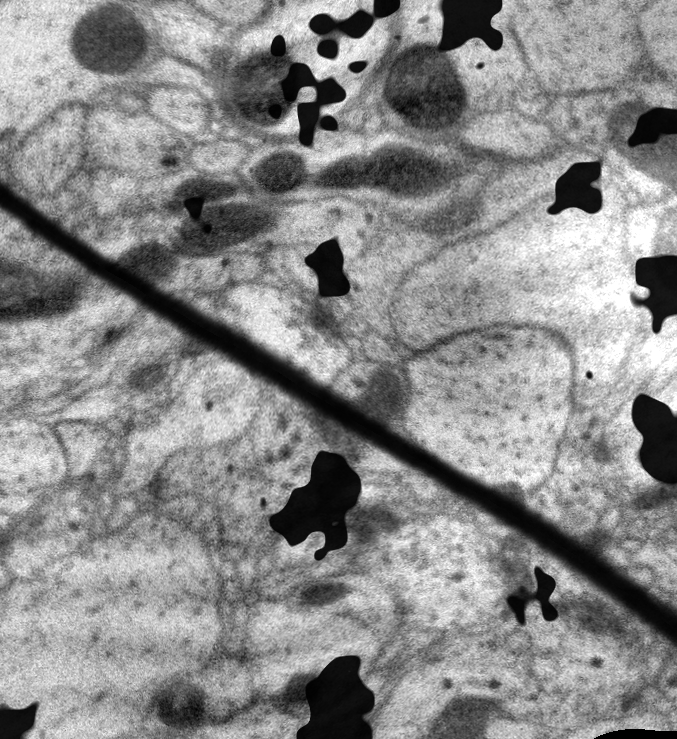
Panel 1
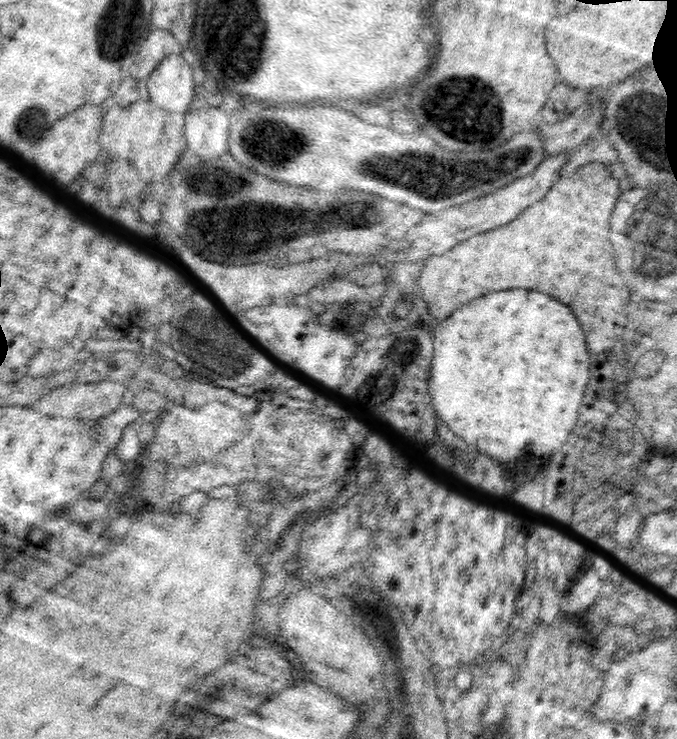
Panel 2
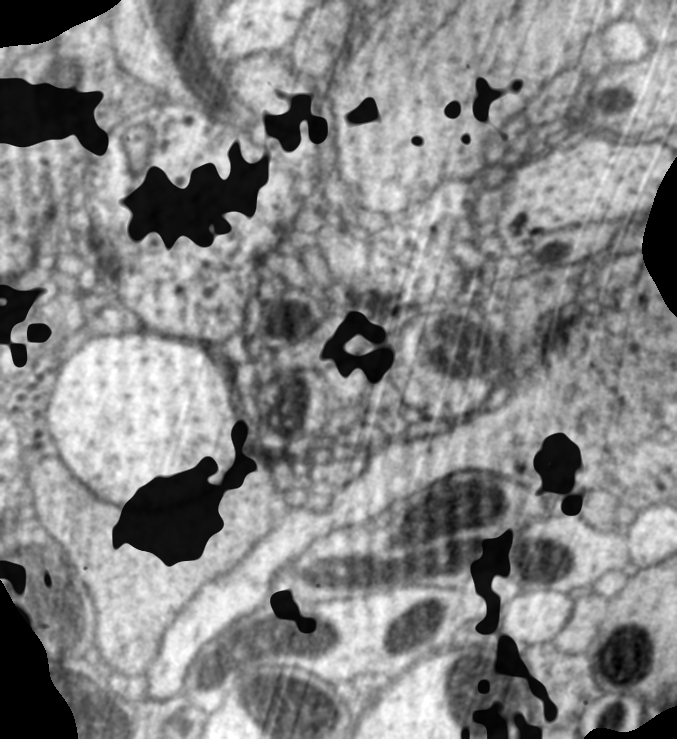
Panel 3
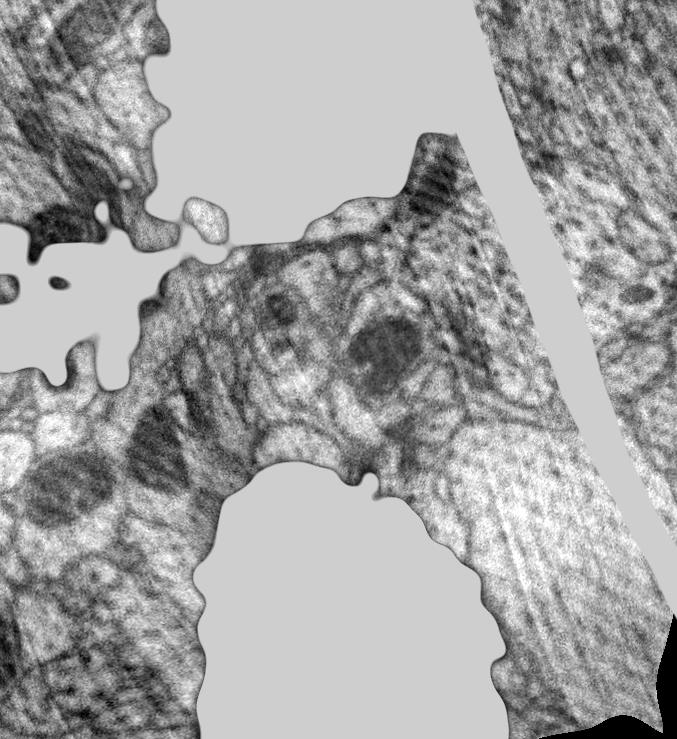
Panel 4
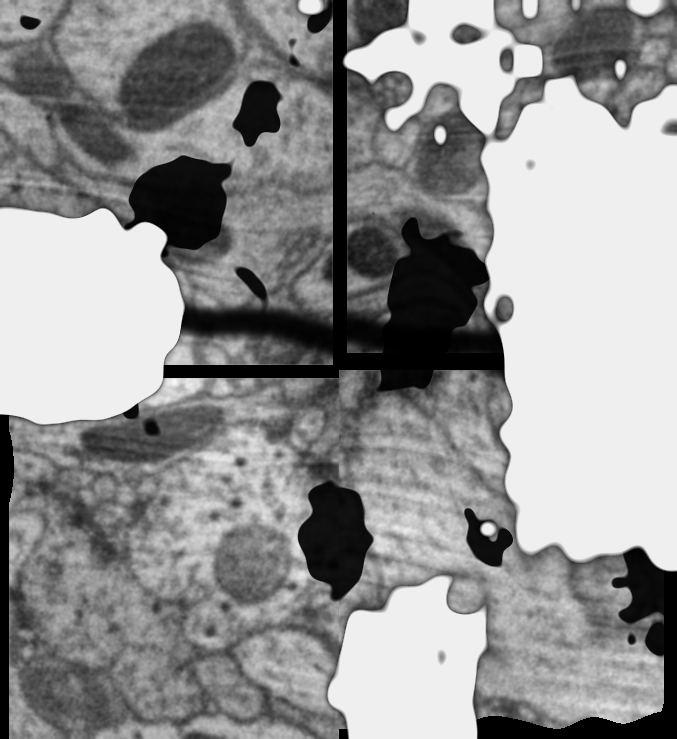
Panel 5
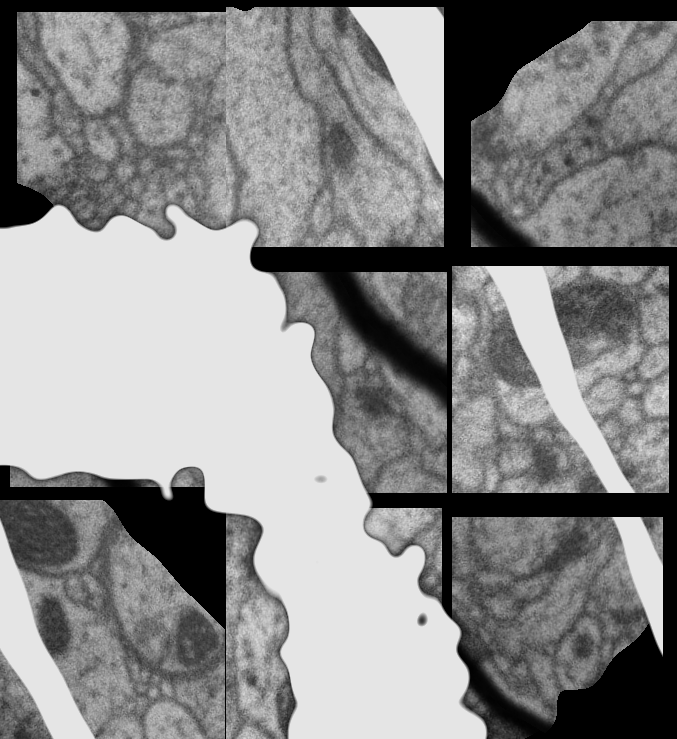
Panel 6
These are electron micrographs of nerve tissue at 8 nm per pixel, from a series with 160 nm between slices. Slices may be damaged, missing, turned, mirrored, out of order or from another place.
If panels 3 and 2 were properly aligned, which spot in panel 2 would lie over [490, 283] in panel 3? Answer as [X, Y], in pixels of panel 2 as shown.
[170, 388]

